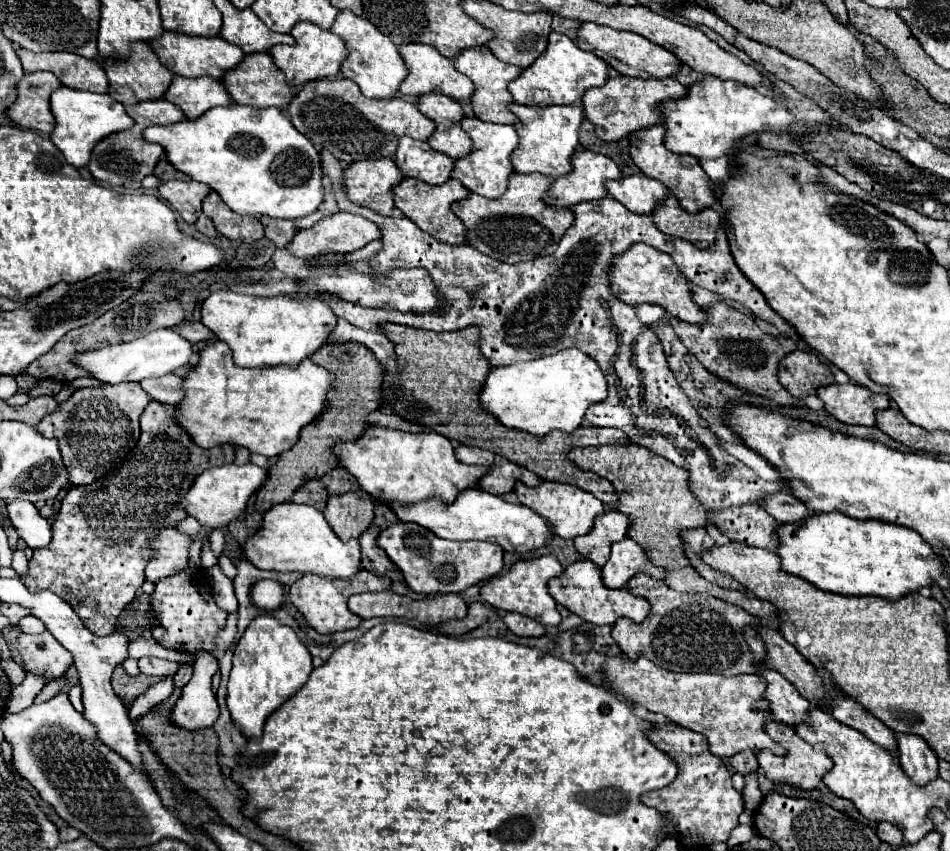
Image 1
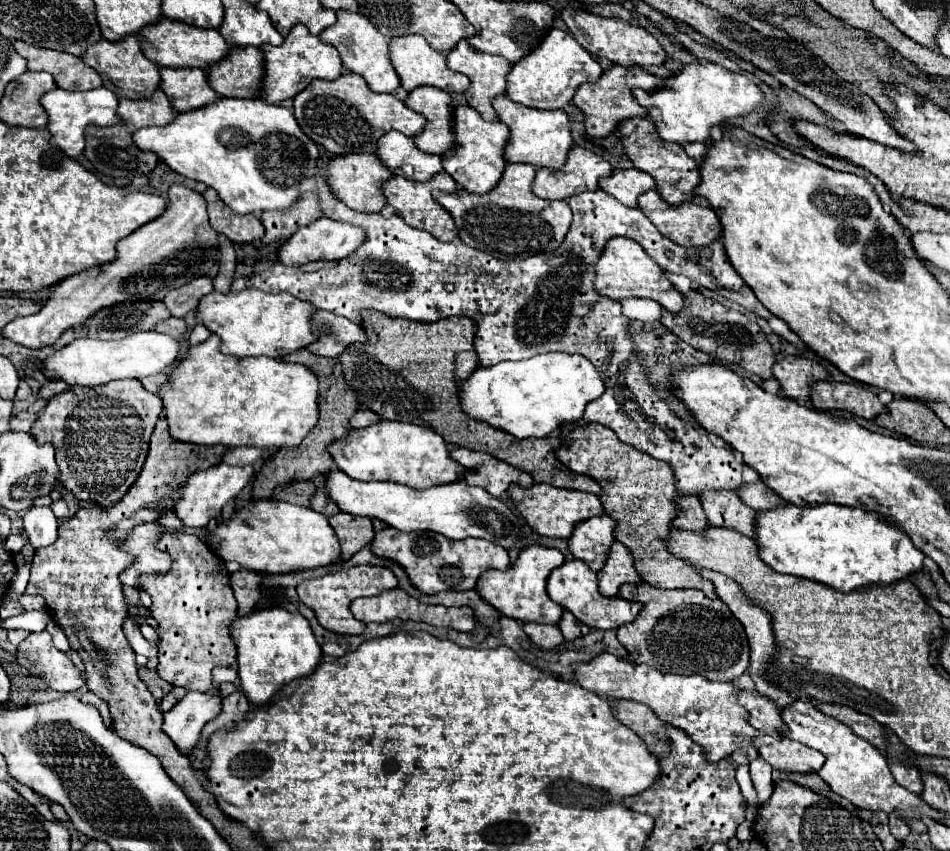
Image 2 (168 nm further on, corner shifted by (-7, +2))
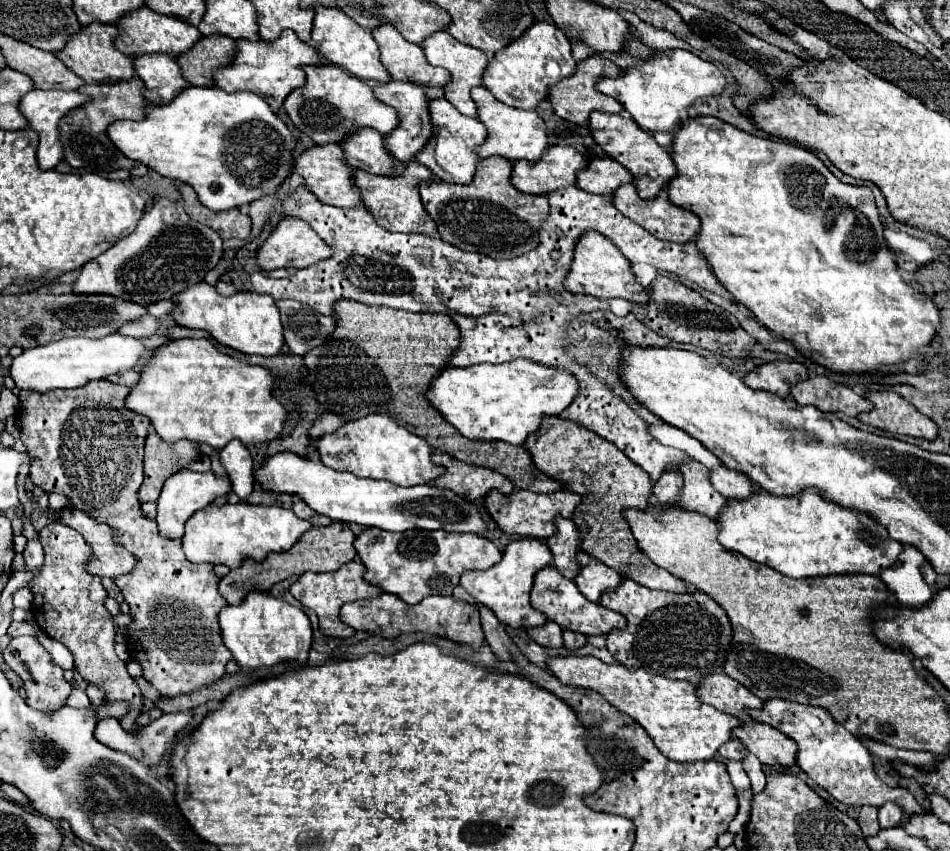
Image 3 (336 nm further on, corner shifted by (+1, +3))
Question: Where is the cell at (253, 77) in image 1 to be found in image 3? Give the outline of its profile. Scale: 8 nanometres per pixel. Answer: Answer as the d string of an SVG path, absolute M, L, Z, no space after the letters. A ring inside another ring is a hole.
M201 36L201 40L181 56L175 56L183 78L193 86L213 86L213 72L229 64L235 54L235 40L229 36Z

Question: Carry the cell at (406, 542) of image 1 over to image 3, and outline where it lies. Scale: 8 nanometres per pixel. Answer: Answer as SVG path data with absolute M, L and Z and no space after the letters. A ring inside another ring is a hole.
M379 528L363 530L353 542L361 562L365 564L365 580L377 584L383 592L399 596L407 604L417 604L431 594L449 596L459 584L459 578L465 570L487 570L501 560L499 548L479 534L451 534L445 530L407 530L407 532L385 532Z

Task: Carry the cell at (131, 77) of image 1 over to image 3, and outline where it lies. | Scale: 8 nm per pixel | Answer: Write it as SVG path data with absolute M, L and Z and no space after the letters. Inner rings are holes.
M87 24L79 32L75 32L63 50L59 50L55 56L79 78L83 78L87 84L93 82L119 82L123 78L133 78L133 60L119 52L113 44L113 38L117 36L117 28L113 24Z

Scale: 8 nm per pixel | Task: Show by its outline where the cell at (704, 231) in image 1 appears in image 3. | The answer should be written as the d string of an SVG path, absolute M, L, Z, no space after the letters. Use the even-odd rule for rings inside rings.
M621 184L615 192L613 192L613 198L611 198L613 206L627 218L631 218L633 222L637 222L639 226L643 226L647 232L651 232L655 238L659 240L669 240L669 242L691 242L693 236L699 232L699 218L689 212L689 210L683 210L675 204L671 204L665 196L657 196L657 198L651 198L651 200L641 200L635 192L635 186L633 184Z

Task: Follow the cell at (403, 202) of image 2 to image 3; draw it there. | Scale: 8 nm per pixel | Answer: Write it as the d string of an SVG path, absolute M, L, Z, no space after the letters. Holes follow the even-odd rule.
M409 160L407 166L403 168L403 172L401 174L397 172L395 176L393 174L375 176L375 174L369 174L363 170L353 172L353 182L361 190L363 204L373 214L373 218L379 226L383 226L389 232L421 232L421 234L433 236L437 232L435 222L425 212L419 190L417 190L421 180L431 180L431 170L423 164L419 164L417 160Z

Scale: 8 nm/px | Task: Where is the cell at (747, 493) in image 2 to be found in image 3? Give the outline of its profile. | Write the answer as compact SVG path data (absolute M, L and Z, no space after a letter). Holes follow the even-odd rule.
M717 466L711 470L709 476L713 488L723 494L725 498L747 498L751 494L751 480L737 470L729 470L725 466Z

